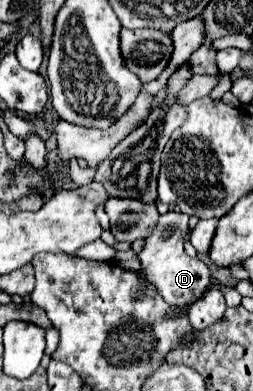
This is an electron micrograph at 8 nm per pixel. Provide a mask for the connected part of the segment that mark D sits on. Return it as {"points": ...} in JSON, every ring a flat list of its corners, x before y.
{"points":[[167,212,161,216,161,222,157,222,157,228,145,240,145,246,139,252,145,280,155,284,159,294,169,304,175,304,175,306,189,306,195,300,199,300,209,288,211,276,213,276,209,266,203,260,191,258,183,250,183,242,187,234,189,234,189,216,183,212]]}

